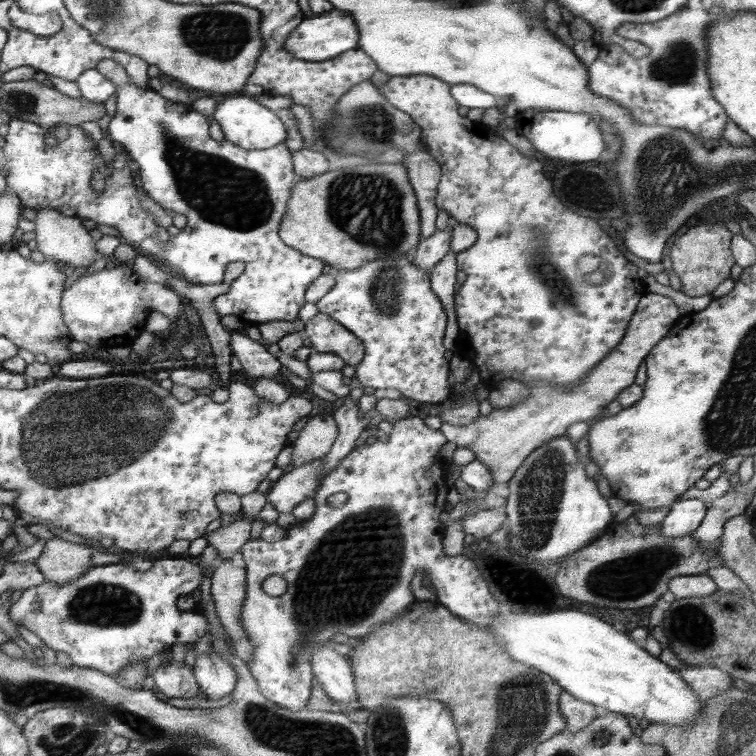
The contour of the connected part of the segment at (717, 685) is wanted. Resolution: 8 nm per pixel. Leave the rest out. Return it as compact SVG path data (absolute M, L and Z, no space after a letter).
M712 665L682 666L679 673L680 678L687 682L702 700L716 698L733 686L728 672Z

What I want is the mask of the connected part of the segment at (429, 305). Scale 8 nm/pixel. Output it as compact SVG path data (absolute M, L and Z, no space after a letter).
M394 254L378 259L378 262L366 263L356 270L337 269L333 272L333 289L316 306L320 313L338 320L344 328L363 341L366 355L355 366L353 383L376 390L395 388L401 393L401 398L414 405L422 402L441 404L452 394L448 388L448 362L444 358L446 350L442 346L447 328L447 313L442 301L432 292L429 273L412 265L412 259L409 254Z

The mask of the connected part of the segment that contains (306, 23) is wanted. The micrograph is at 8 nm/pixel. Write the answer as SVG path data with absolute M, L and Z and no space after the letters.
M332 9L322 14L312 15L303 20L294 31L288 35L286 49L292 56L308 63L317 63L334 59L343 52L358 48L359 29L349 12Z

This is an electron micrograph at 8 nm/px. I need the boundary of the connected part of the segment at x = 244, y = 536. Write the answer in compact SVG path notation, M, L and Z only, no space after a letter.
M252 519L234 521L228 527L218 528L206 536L210 546L219 552L220 559L236 556L244 544L250 541Z

